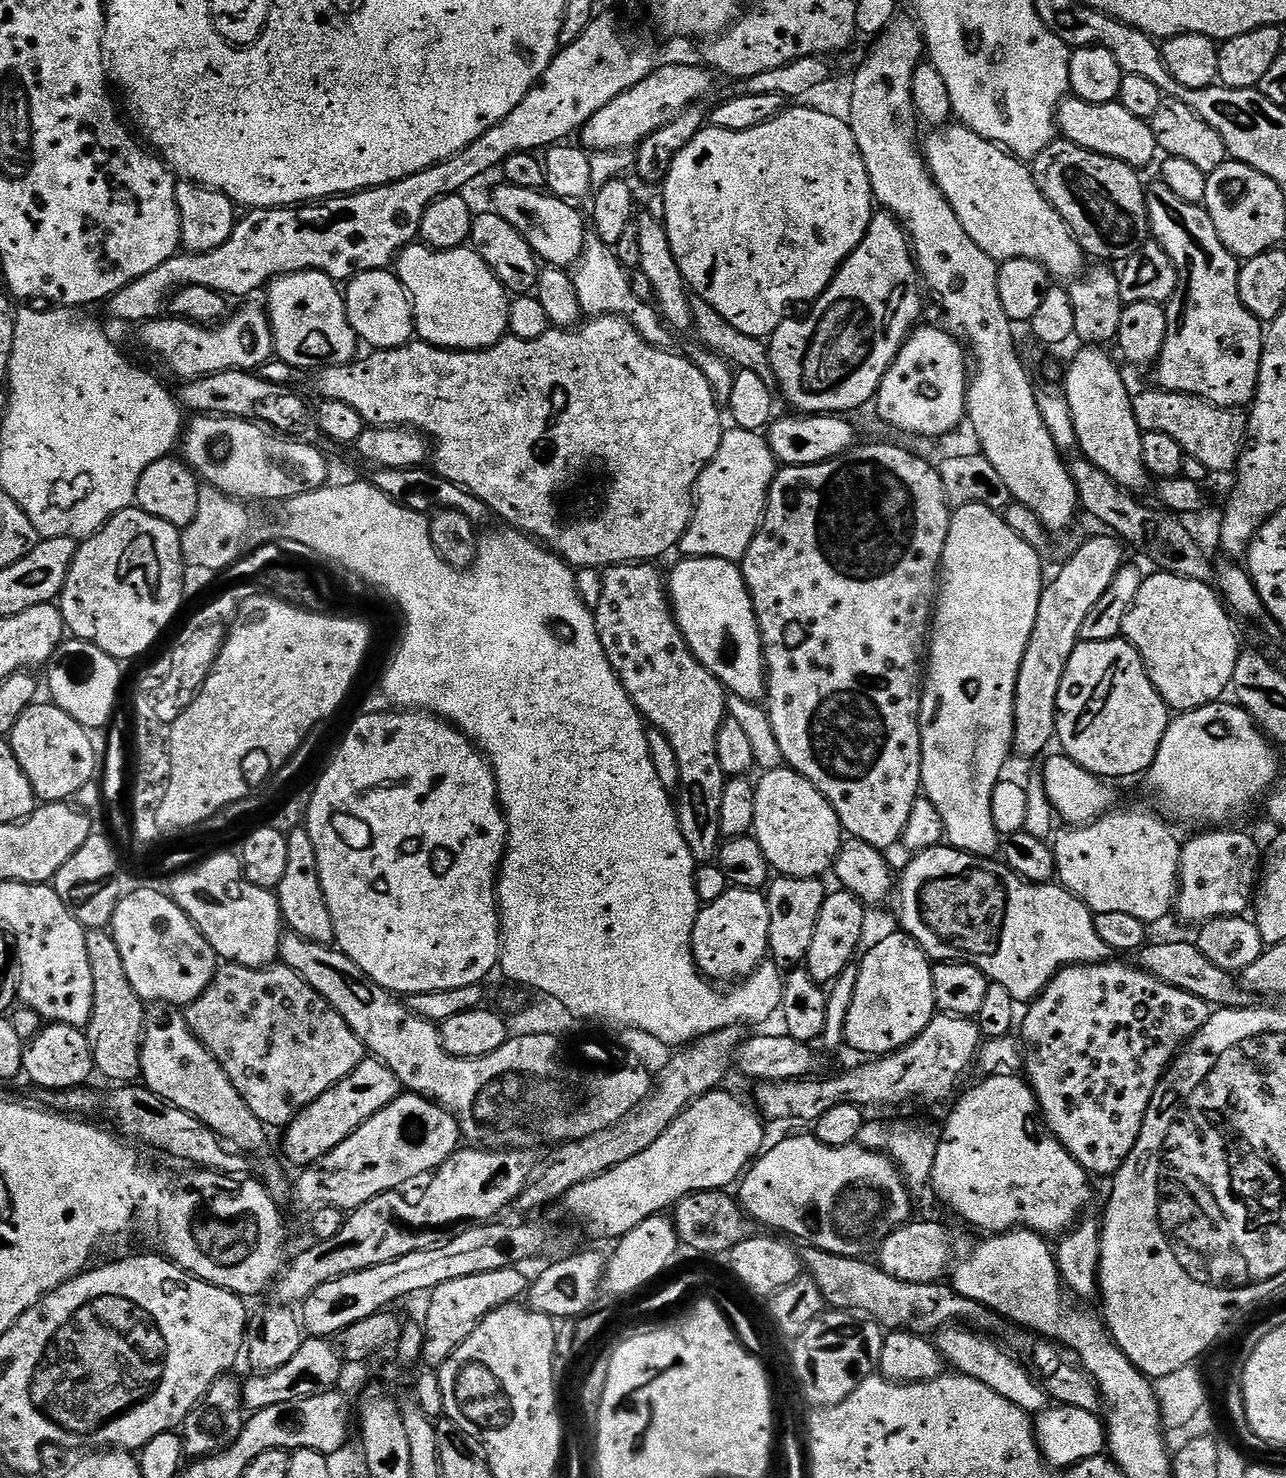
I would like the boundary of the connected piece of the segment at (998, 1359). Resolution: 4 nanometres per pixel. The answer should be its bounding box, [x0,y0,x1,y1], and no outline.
[935,1326,1050,1414]

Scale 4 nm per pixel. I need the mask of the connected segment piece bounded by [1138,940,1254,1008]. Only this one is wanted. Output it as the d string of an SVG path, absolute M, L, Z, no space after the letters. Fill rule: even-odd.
M1168 940L1165 944L1149 942L1140 949L1138 964L1154 978L1202 998L1209 1006L1242 1008L1251 1005L1254 1000L1252 993L1245 992L1240 987L1233 973L1224 972L1218 966L1214 966L1214 962L1210 962L1210 958L1206 958L1202 950L1198 950L1192 942L1188 944L1183 944L1180 940Z

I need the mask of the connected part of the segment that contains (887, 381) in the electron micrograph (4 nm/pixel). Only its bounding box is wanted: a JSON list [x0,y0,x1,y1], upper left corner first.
[875,327,970,436]

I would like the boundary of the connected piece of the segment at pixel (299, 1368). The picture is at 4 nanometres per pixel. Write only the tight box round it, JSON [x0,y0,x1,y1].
[243,1338,342,1412]

